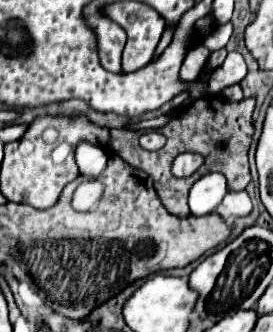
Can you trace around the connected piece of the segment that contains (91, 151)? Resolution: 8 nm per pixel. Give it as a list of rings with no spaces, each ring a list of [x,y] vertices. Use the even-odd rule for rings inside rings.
[[[88,142],[78,144],[76,164],[80,168],[80,174],[84,174],[88,178],[96,178],[106,168],[106,162],[108,162],[108,154],[102,148],[92,146]]]

